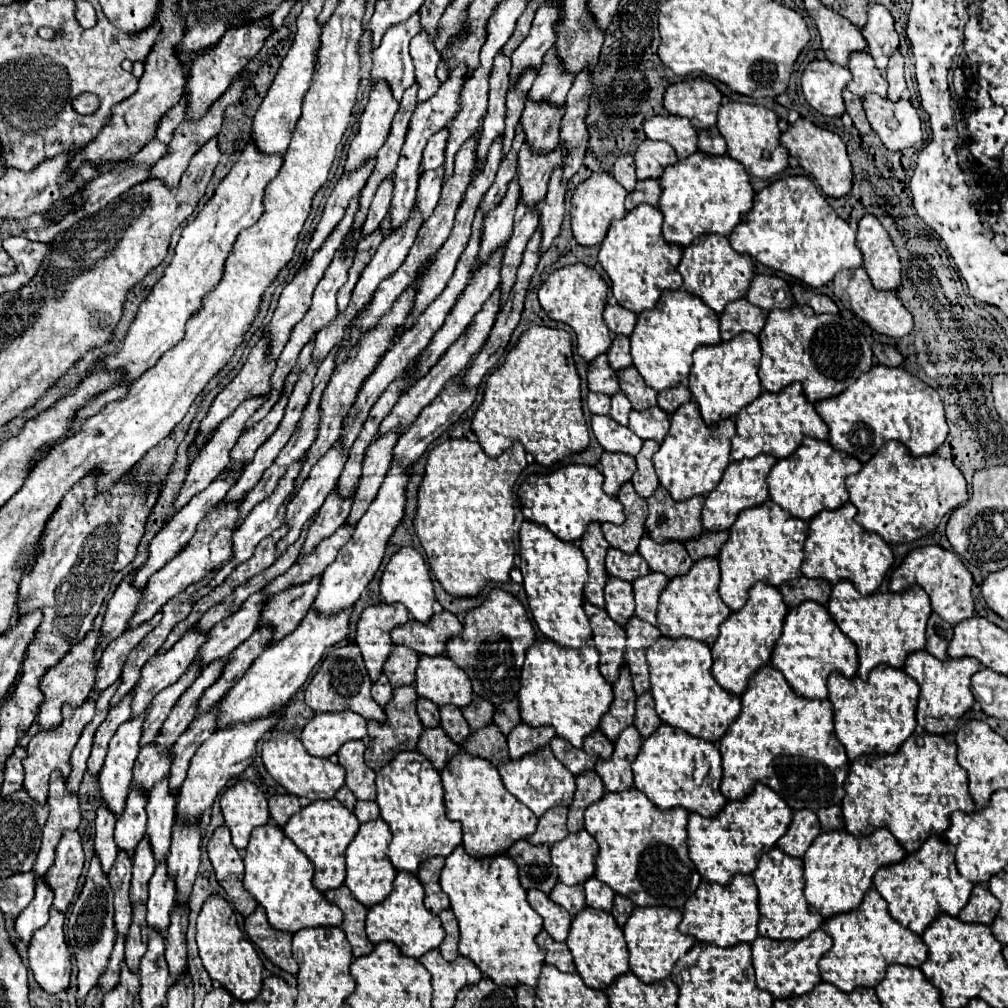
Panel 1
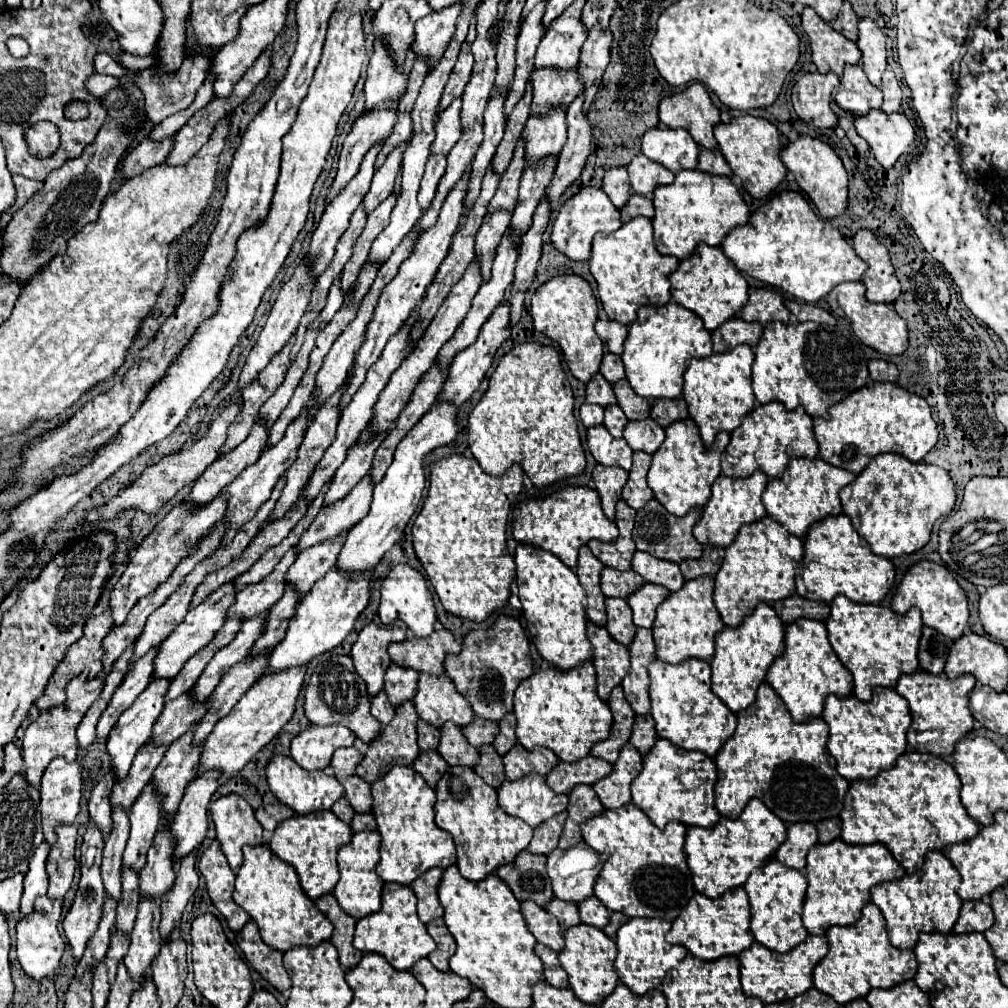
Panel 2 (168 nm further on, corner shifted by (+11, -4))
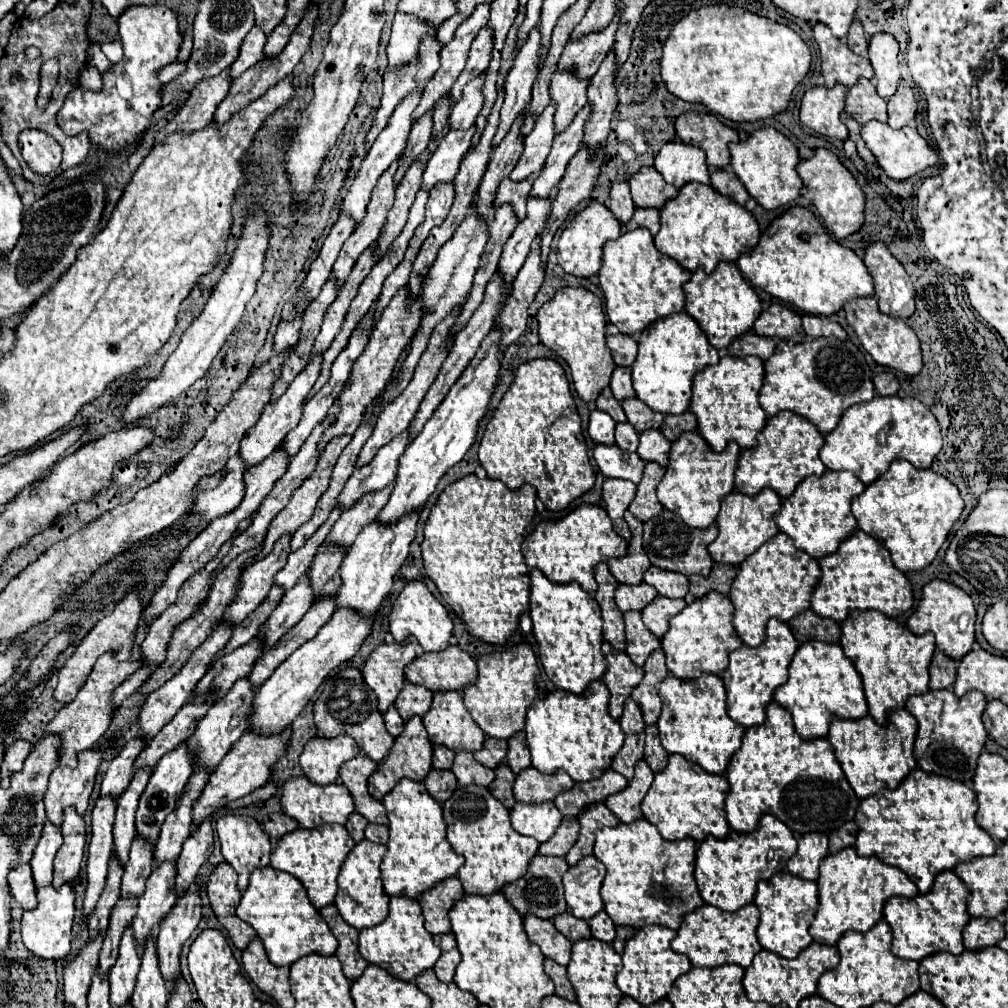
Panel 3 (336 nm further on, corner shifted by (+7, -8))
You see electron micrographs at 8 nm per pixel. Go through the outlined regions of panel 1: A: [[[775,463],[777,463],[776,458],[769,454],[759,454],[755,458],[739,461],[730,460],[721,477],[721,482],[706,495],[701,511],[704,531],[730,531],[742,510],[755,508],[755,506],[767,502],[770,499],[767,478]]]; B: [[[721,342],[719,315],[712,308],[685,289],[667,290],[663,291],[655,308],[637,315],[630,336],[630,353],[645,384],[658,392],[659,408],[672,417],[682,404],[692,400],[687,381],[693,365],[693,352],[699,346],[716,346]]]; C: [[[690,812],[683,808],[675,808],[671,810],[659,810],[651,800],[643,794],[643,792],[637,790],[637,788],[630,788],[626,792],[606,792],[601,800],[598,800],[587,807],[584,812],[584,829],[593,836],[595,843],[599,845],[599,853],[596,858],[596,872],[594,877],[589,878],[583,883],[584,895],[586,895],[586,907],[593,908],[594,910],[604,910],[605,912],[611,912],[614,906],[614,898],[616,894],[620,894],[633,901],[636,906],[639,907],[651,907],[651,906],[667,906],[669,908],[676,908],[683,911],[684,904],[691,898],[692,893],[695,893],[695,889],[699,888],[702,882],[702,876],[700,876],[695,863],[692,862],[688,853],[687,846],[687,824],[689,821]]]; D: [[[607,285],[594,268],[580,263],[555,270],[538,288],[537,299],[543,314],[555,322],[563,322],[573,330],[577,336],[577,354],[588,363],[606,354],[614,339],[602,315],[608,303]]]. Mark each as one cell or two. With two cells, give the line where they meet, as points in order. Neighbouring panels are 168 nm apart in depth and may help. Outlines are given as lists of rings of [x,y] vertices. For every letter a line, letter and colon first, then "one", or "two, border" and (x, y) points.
A: one
B: two, border (686, 384), (681, 382), (673, 387), (662, 389), (658, 393)
C: two, border (594, 877), (603, 881), (616, 893)
D: one

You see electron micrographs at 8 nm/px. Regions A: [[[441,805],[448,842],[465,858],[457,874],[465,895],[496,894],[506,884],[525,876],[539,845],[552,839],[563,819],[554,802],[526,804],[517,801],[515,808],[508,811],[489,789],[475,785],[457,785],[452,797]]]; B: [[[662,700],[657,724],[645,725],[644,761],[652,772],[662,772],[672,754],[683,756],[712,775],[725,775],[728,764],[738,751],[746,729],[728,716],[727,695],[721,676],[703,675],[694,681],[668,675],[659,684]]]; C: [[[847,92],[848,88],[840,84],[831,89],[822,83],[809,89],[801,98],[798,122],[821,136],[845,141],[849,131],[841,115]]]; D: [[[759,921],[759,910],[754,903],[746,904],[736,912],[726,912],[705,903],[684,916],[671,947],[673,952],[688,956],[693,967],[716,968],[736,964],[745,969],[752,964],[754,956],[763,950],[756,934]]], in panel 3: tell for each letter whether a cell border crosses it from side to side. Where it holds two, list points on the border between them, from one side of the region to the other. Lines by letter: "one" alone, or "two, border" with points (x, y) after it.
A: two, border (510, 811), (509, 818), (513, 828), (521, 835), (530, 835), (539, 844)
B: two, border (655, 725), (659, 742), (670, 754)
C: one
D: one

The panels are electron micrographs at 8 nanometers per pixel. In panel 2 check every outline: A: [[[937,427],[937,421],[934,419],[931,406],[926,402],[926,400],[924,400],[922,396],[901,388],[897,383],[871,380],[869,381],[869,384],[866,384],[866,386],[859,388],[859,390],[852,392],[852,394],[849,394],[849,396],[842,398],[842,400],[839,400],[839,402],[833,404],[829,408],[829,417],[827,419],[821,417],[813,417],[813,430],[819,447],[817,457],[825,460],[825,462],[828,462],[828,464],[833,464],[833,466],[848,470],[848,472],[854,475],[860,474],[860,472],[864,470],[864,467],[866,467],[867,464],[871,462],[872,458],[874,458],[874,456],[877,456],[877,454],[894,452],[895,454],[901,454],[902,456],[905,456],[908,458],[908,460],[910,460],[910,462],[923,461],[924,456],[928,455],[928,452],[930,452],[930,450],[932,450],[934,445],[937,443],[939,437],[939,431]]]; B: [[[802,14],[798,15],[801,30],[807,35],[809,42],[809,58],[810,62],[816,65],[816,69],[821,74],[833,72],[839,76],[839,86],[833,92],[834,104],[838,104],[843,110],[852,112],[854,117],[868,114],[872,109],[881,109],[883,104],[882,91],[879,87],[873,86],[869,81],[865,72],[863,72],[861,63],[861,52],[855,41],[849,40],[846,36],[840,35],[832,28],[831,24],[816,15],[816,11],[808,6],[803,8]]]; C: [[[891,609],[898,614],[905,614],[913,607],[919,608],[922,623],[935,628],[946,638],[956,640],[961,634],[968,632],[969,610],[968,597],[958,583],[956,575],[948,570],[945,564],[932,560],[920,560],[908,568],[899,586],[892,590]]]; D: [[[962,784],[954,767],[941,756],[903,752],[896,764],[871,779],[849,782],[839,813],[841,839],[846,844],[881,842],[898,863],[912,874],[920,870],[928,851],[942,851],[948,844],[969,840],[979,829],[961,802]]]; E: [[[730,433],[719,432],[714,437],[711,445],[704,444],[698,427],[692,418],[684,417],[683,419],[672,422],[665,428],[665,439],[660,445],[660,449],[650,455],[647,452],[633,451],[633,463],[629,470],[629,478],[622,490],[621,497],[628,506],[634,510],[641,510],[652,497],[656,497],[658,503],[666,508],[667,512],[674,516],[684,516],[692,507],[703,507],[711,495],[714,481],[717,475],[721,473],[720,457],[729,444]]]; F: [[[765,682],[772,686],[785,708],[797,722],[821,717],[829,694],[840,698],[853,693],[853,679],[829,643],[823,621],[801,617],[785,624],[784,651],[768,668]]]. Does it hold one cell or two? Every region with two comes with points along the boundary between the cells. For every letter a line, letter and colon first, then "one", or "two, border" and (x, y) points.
A: one
B: two, border (859, 64), (847, 63), (842, 68), (839, 77)
C: one
D: one
E: two, border (652, 455), (646, 473), (646, 483), (653, 496)
F: one

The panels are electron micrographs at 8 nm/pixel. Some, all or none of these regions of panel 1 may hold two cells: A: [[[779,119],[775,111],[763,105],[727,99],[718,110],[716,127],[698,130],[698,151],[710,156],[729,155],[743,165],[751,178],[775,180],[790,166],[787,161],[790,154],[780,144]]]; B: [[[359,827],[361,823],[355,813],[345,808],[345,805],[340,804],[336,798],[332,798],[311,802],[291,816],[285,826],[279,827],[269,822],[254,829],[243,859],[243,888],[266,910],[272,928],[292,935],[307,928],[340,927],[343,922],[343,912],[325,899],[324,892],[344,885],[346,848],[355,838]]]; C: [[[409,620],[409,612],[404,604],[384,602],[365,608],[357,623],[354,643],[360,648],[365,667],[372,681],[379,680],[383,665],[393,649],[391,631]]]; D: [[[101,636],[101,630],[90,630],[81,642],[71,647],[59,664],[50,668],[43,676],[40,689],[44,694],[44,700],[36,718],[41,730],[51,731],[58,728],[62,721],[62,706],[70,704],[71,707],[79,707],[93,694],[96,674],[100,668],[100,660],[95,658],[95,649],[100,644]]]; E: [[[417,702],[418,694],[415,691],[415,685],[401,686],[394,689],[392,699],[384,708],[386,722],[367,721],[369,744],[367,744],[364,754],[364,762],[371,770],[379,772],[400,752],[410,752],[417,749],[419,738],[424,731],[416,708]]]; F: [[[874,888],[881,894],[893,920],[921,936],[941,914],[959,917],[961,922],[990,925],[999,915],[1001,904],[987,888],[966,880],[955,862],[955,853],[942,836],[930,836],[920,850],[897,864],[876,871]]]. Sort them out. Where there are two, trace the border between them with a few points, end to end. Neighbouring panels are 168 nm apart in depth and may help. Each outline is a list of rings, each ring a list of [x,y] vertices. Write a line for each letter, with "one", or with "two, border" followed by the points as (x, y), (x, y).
A: two, border (715, 127), (725, 142), (728, 154)
B: two, border (282, 827), (282, 832), (311, 862), (313, 866), (312, 883), (323, 893)
C: one
D: one
E: one
F: two, border (973, 884), (970, 895), (958, 916)

